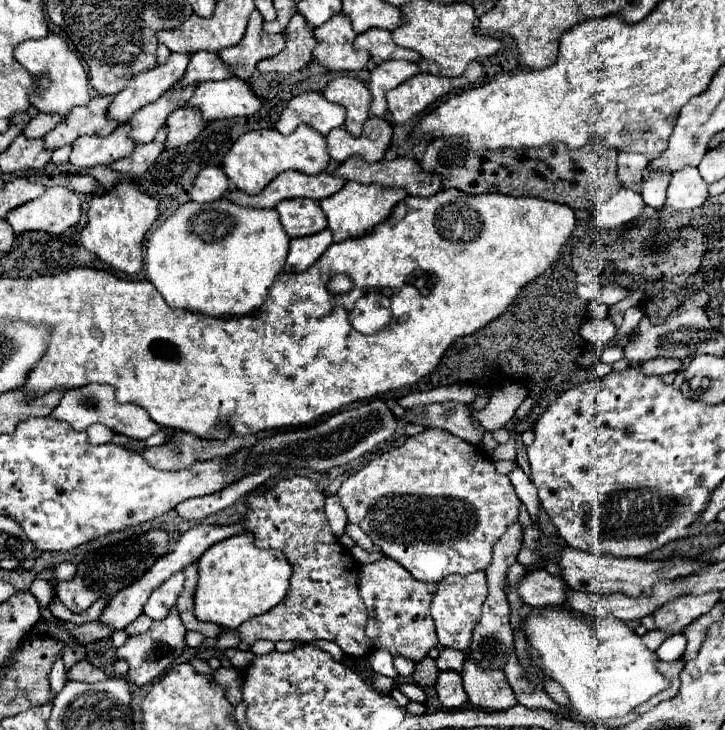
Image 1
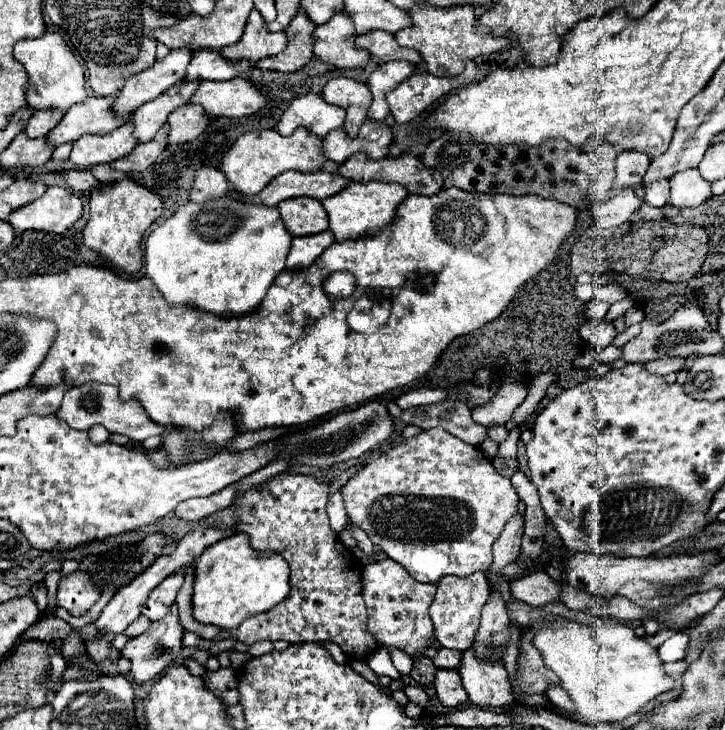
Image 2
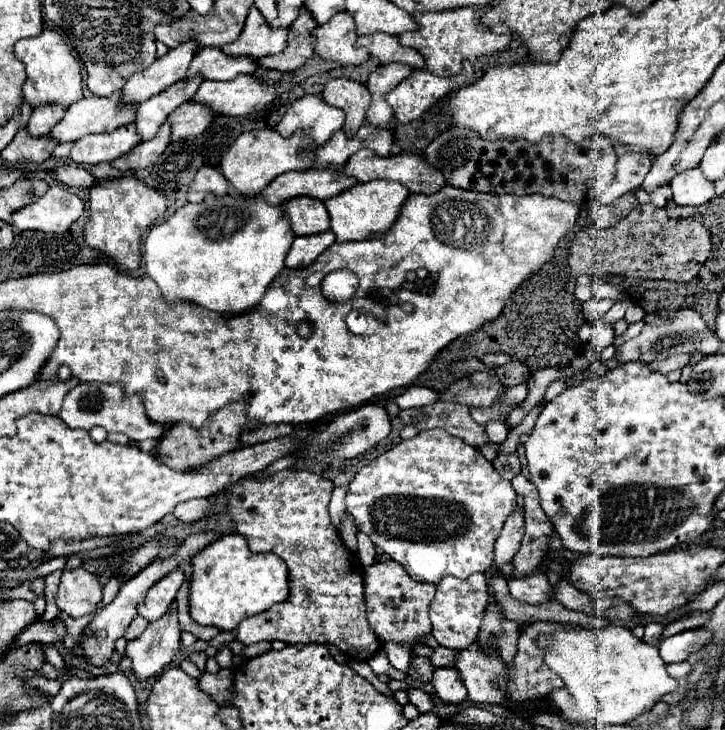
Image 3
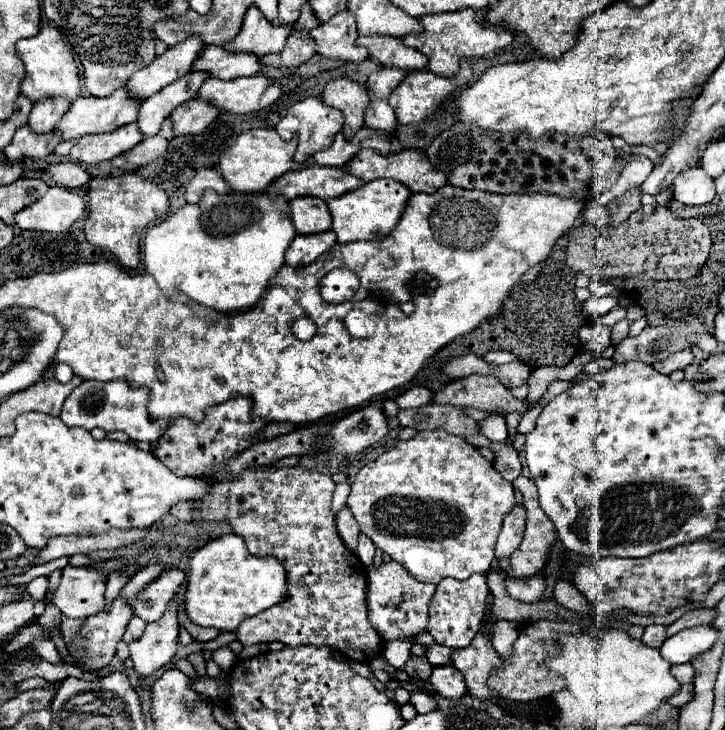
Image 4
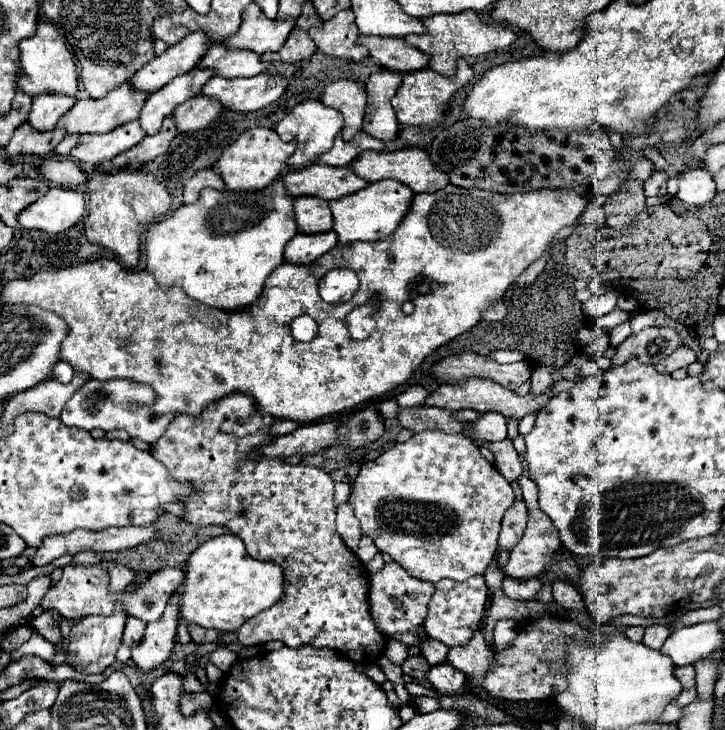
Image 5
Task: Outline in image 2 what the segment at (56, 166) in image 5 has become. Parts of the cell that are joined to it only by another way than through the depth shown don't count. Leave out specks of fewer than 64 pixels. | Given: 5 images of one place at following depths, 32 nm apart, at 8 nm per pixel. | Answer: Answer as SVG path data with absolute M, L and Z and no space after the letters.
M78 168L60 170L60 176L62 176L62 180L64 180L74 192L88 192L88 190L100 186L100 182L98 182L98 180L92 176L92 172L88 172L88 170L78 170Z

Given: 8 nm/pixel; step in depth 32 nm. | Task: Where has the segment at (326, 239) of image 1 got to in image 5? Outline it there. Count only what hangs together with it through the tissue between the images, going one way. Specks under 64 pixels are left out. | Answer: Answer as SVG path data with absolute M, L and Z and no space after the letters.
M336 232L326 234L296 234L284 248L286 262L292 264L308 264L324 256L328 250L332 250L338 244Z

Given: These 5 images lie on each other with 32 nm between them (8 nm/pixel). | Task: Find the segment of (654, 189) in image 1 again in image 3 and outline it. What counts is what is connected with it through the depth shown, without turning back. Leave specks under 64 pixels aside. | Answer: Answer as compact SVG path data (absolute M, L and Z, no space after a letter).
M660 186L660 190L654 190L654 192L650 192L650 198L652 198L652 202L656 204L656 206L668 206L668 202L672 200L672 190L670 190L670 186Z

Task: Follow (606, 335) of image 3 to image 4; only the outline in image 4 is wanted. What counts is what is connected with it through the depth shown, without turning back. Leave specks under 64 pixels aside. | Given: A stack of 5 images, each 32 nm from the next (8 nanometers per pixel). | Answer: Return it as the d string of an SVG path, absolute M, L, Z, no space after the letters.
M590 324L580 328L580 342L594 354L602 354L610 342L610 328L604 324Z

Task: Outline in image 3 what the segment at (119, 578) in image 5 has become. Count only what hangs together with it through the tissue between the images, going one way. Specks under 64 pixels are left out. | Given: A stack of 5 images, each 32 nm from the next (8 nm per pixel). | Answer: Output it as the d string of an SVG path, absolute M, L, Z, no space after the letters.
M110 578L110 580L108 580L108 584L106 584L106 588L104 588L104 600L102 600L102 606L110 604L110 602L116 598L120 586L122 586L122 582L116 580L116 578Z

